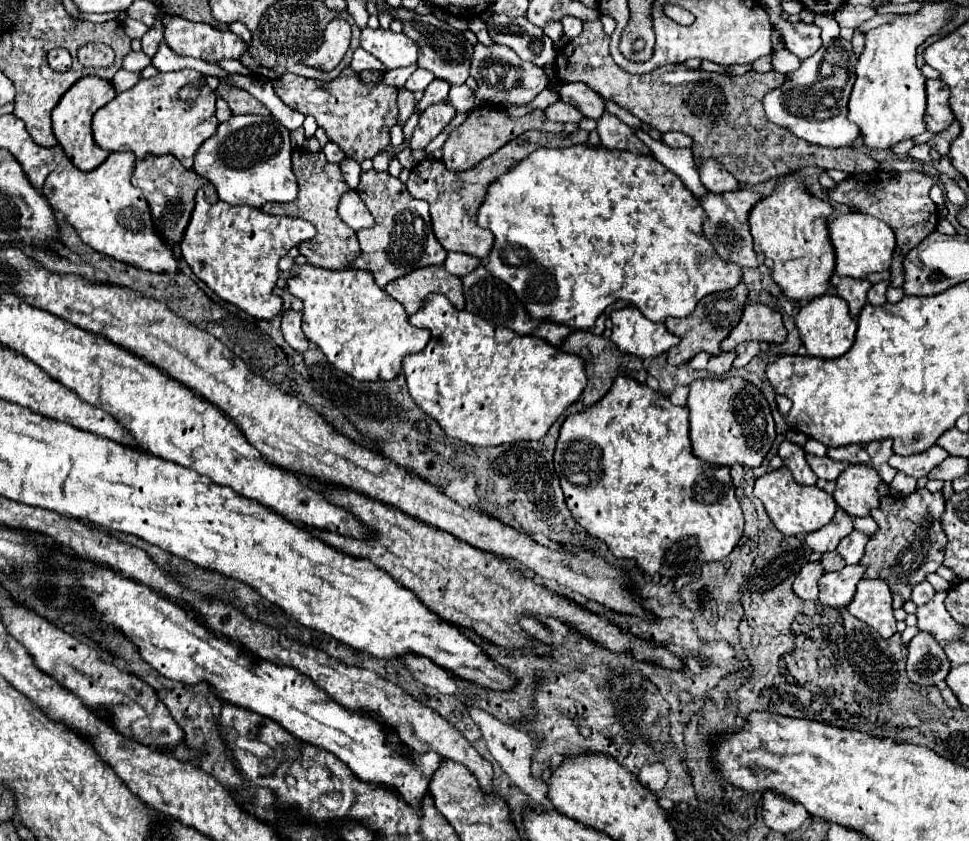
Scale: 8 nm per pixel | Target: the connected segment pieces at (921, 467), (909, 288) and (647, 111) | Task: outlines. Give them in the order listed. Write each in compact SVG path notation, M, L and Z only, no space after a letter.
M932 445L930 449L918 453L918 455L908 455L908 457L902 457L902 455L892 455L890 457L890 465L898 471L904 471L906 475L910 477L926 477L936 465L940 465L944 459L948 457L948 451L938 447L938 445Z
M934 231L906 255L904 259L906 281L902 285L906 295L936 295L942 293L944 287L952 287L946 275L942 275L940 271L932 271L930 267L924 267L924 263L920 263L920 251L928 247L928 243L934 243L936 239L948 239L948 235Z
M600 21L584 23L584 31L578 39L566 43L556 55L556 73L562 83L584 81L590 89L602 97L618 103L628 109L640 121L646 121L650 127L660 133L666 131L684 131L692 137L692 153L696 169L708 159L720 163L728 173L732 173L742 187L752 187L780 175L788 175L808 165L820 169L840 169L846 173L872 173L878 169L878 163L868 157L860 147L822 147L812 145L804 139L798 139L790 131L776 127L768 121L762 109L762 91L778 87L784 79L782 73L754 73L744 75L724 75L722 79L716 73L700 71L698 81L696 71L690 71L682 65L666 65L644 75L630 75L612 61L610 55L610 35L604 33Z

